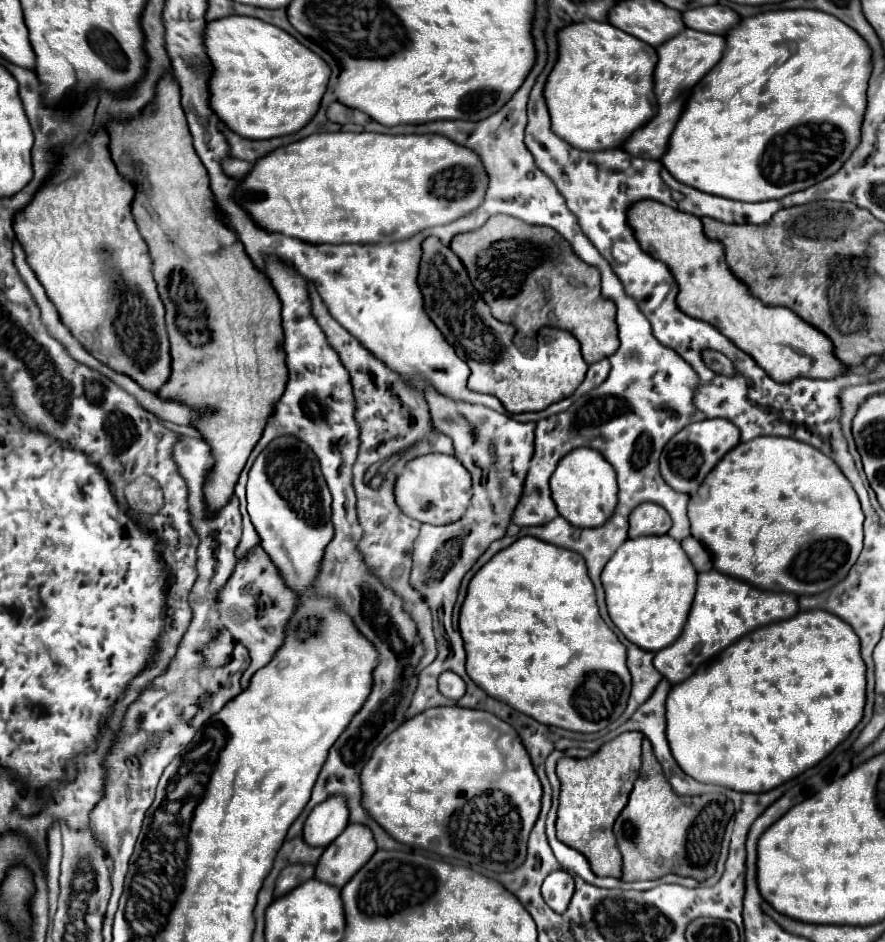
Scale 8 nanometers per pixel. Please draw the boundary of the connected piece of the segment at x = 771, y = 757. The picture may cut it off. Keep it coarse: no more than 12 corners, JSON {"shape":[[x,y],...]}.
{"shape":[[759,627],[667,697],[701,783],[763,793],[863,719],[859,637]]}

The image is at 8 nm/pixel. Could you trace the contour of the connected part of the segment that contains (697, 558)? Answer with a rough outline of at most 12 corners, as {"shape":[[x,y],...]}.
{"shape":[[695,537],[683,539],[685,553],[699,573],[713,569],[713,559]]}

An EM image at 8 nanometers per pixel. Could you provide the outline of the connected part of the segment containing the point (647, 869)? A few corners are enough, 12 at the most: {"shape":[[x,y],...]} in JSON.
{"shape":[[643,739],[615,821],[623,881],[715,873],[735,809],[681,797]]}

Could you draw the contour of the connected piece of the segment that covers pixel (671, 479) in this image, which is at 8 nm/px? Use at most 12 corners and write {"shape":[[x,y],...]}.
{"shape":[[727,419],[691,423],[665,445],[661,477],[695,493],[739,445]]}

